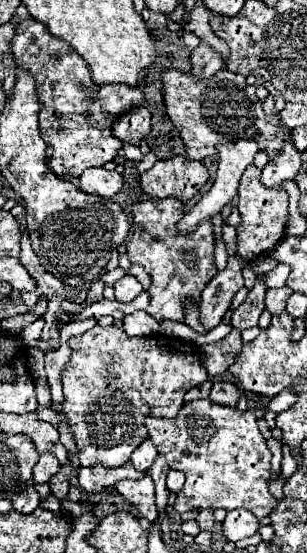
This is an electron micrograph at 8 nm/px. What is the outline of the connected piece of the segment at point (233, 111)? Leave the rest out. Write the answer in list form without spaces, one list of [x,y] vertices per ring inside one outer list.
[[[167,69],[161,71],[161,83],[165,111],[183,139],[187,159],[201,161],[209,155],[215,155],[219,143],[231,143],[243,137],[255,139],[261,149],[271,155],[275,149],[279,149],[283,141],[291,139],[291,131],[279,123],[279,115],[265,113],[261,103],[251,103],[247,99],[247,85],[243,75],[235,75],[227,69],[221,69],[215,77],[199,81],[193,75]]]

